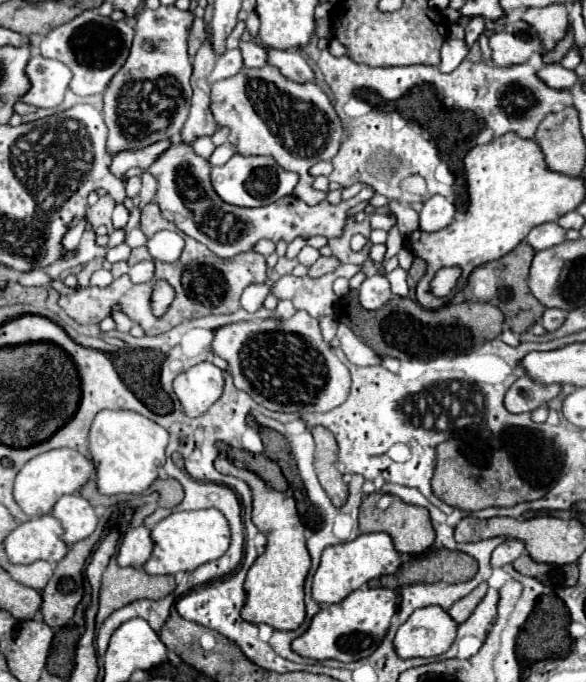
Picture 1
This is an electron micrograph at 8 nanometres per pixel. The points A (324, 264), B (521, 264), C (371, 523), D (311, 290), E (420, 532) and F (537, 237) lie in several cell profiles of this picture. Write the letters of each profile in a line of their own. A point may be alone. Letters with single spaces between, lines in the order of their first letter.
A
B
C E
D
F

